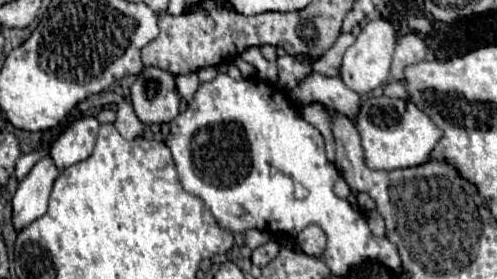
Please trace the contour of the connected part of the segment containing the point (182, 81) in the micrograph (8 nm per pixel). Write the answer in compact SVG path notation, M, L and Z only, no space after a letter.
M187 73L187 75L179 75L177 77L177 89L179 89L179 95L181 95L183 103L191 101L191 97L195 95L197 87L199 87L197 73Z

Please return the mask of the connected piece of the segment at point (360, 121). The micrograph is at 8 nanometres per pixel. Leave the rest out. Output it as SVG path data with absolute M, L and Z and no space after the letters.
M367 97L357 113L355 123L361 145L363 145L363 157L365 165L369 169L399 169L399 167L411 167L421 165L429 161L429 153L439 141L441 133L435 125L431 125L431 119L417 109L417 105L411 105L403 99L389 99L389 97Z

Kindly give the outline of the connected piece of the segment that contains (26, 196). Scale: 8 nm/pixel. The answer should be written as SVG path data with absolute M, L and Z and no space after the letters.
M45 155L19 183L13 197L13 225L17 231L27 227L31 221L35 221L47 211L49 195L59 173L61 171L55 167L53 159Z

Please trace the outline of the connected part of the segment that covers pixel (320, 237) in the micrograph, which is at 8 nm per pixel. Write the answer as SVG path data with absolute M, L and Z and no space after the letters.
M317 225L305 227L297 235L297 245L303 249L303 253L307 253L311 257L321 257L323 251L325 251L325 233L323 233L323 229L317 227Z

